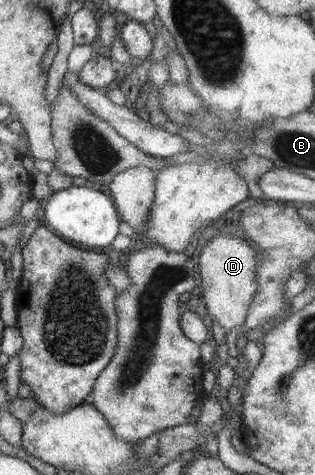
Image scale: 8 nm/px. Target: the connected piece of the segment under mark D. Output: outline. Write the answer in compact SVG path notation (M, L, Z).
M225 233L213 237L199 251L196 275L210 319L219 323L226 333L243 324L257 288L257 255L250 243Z

